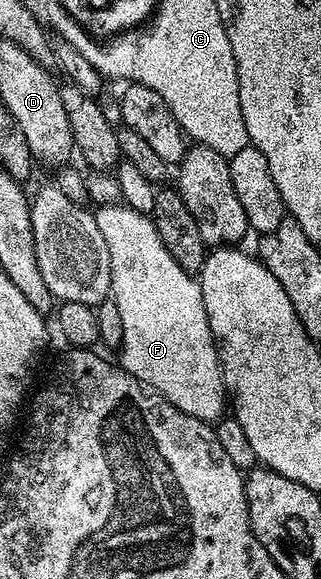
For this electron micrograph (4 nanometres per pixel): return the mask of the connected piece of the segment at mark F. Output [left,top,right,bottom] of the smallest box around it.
[95,206,227,422]

